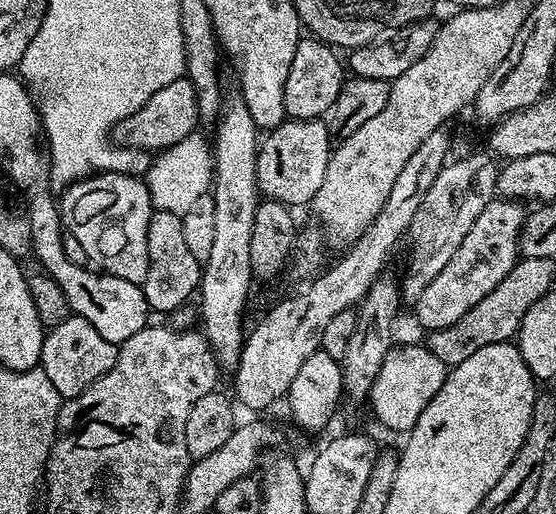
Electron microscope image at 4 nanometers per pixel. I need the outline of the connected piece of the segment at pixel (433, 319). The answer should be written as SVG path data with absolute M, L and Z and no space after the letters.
M494 197L489 204L475 217L475 225L471 225L471 230L467 232L467 237L463 237L459 249L451 256L451 261L443 265L442 271L419 293L415 304L417 310L417 323L425 327L426 332L447 329L447 325L455 325L467 309L475 309L507 273L517 263L519 252L517 242L521 226L525 220L527 211L520 202L504 197Z

